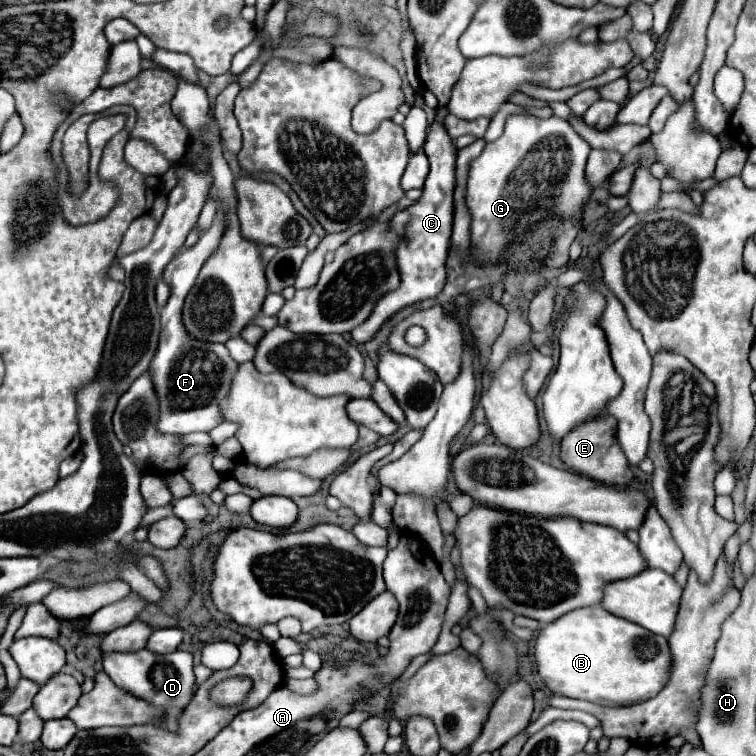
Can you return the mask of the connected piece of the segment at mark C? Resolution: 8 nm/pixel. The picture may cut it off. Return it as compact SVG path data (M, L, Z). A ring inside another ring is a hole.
M440 106L436 110L434 122L428 128L424 152L430 160L430 174L422 188L420 200L416 200L410 208L398 212L390 220L392 228L404 236L400 250L396 252L398 270L402 276L402 288L398 288L398 292L390 292L390 296L384 296L378 302L378 308L374 308L374 316L370 316L370 320L366 320L362 328L356 328L352 332L352 338L358 344L372 340L376 332L382 328L382 324L402 308L418 304L422 300L436 298L446 286L446 258L448 258L452 224L454 224L454 188L456 188L456 146L446 132L444 126L446 116L448 116L448 108Z

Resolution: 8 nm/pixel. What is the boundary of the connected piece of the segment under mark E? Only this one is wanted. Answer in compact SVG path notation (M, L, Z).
M606 414L602 418L592 418L586 422L580 422L576 428L572 428L564 438L562 438L562 462L566 466L570 466L572 470L590 476L592 480L604 482L604 484L612 484L612 486L624 486L632 480L632 470L626 464L626 456L622 456L622 450L618 448L614 430L616 428L616 420L614 416Z

